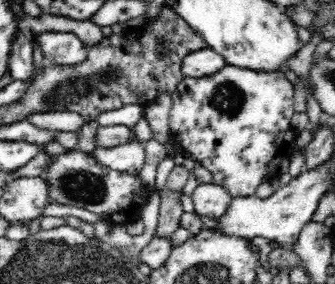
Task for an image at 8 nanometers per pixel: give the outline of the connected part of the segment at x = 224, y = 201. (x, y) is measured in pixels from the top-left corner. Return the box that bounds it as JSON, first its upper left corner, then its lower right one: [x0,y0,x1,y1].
[191,183,233,219]

